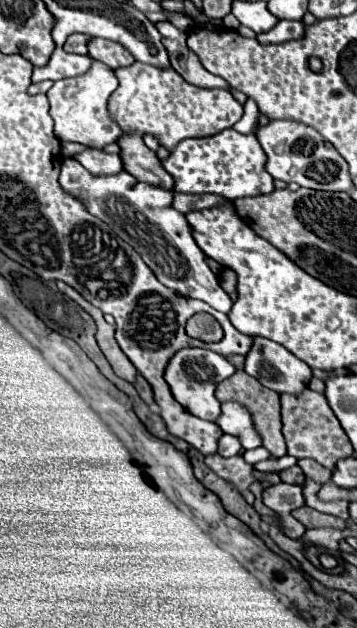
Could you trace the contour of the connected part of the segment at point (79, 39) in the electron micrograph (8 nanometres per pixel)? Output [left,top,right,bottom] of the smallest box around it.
[64,34,90,54]

